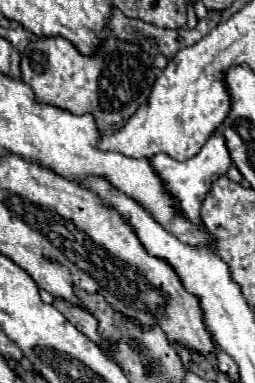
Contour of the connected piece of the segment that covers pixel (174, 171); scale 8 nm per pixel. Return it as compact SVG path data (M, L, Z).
M216 130L216 132L208 138L208 142L202 146L202 150L200 150L196 156L188 158L188 160L178 162L178 160L174 160L174 158L168 156L168 154L156 154L154 158L150 158L150 162L152 162L152 166L156 168L156 172L160 174L160 178L164 180L166 190L176 198L176 206L180 208L180 212L182 212L188 220L192 220L192 222L196 222L196 224L202 224L202 222L200 222L200 204L202 204L204 196L210 192L214 180L216 180L218 176L226 174L228 168L232 166L230 152L228 152L228 148L226 148L226 140L224 140L224 136L222 136L220 130Z

